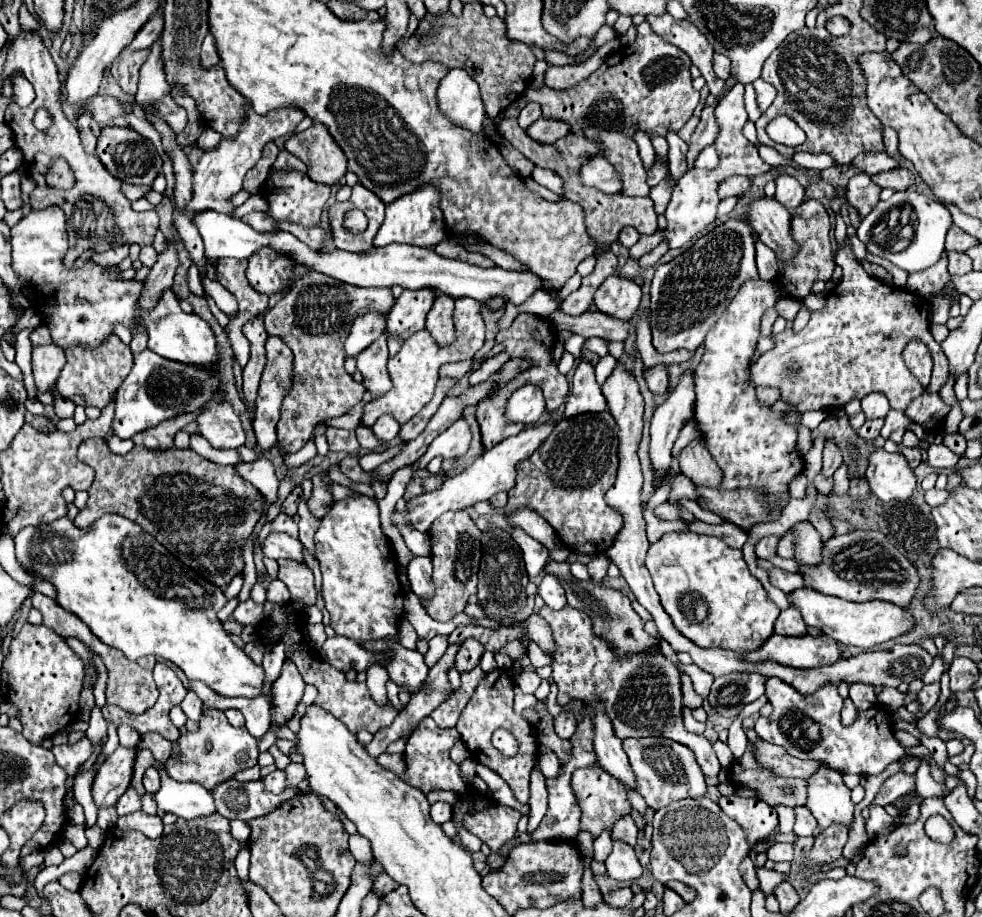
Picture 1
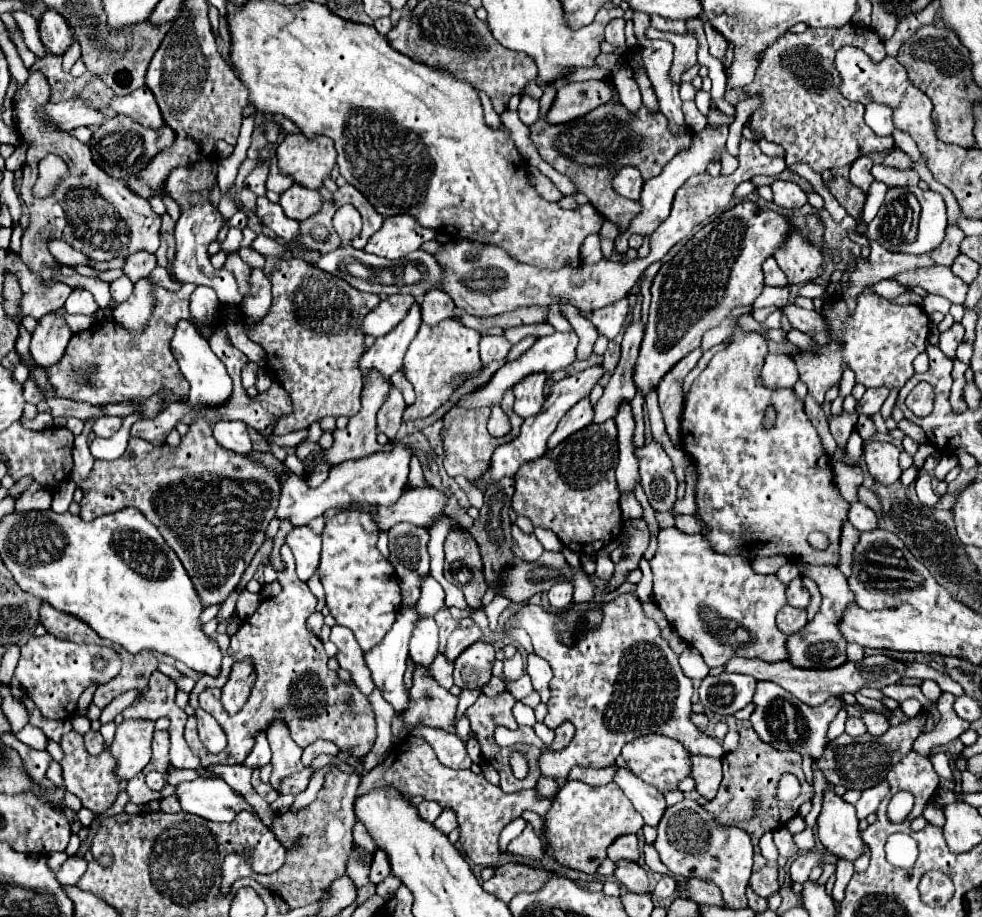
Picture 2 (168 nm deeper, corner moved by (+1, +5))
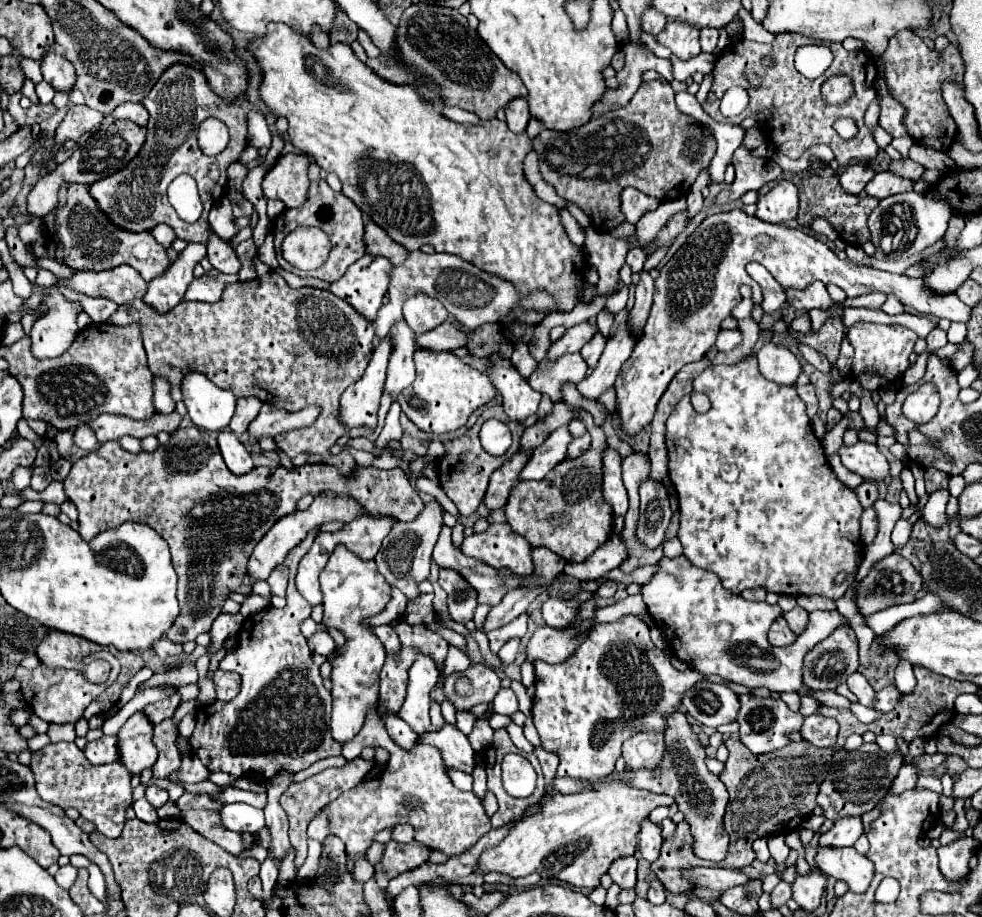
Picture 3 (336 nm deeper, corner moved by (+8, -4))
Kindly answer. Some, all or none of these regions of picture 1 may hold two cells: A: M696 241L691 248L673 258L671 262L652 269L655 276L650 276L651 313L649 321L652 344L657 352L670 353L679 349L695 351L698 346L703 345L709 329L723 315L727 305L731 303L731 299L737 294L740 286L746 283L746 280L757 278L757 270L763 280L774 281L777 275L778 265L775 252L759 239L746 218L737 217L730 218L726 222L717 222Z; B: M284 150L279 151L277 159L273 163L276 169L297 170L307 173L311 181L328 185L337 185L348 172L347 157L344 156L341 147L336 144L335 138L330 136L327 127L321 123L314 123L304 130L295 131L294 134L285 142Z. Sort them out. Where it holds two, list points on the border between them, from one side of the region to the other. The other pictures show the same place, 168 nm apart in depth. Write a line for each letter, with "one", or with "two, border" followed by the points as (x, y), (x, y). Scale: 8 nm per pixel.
A: two, border (757, 236), (754, 244), (754, 262), (757, 269)
B: two, border (285, 149), (300, 159), (306, 166), (307, 172)

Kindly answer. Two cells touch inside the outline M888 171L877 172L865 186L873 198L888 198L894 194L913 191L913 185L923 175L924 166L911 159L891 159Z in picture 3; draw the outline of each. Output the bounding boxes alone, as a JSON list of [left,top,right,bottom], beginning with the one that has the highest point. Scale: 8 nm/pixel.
[[888,159,924,183],[865,171,913,198]]

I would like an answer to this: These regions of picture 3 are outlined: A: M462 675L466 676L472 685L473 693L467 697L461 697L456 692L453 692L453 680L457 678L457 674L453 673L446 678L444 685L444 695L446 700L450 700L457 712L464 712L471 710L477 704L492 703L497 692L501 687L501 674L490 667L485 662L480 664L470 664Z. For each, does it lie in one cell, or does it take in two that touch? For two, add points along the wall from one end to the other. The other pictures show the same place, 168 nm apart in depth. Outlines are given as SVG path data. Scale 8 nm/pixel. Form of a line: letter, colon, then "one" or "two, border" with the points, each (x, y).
A: one

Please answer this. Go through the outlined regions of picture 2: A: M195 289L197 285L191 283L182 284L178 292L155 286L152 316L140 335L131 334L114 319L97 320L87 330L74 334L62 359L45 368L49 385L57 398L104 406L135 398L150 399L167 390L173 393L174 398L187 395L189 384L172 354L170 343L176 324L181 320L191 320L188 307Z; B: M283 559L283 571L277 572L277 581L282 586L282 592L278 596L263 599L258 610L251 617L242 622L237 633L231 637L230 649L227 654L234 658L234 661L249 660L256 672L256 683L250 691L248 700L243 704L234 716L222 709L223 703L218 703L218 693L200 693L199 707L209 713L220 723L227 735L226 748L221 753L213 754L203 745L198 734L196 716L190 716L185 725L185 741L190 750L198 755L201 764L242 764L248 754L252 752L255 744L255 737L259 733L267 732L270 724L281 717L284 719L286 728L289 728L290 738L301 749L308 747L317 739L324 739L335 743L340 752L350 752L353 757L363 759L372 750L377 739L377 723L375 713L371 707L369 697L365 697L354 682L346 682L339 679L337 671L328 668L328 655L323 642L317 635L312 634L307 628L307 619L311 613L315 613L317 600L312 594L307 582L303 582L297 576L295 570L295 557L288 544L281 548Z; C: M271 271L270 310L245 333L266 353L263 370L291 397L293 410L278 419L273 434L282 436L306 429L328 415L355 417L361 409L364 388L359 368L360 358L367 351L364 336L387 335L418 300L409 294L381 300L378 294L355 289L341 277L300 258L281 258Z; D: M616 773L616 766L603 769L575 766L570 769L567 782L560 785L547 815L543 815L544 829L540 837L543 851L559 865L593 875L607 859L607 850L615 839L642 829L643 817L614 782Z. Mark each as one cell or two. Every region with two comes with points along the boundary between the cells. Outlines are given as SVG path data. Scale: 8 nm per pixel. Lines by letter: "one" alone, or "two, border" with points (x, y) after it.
A: one
B: one
C: two, border (380, 299), (361, 321), (361, 330), (365, 334)
D: two, border (567, 781), (573, 779), (581, 780), (592, 785), (603, 785), (613, 782)

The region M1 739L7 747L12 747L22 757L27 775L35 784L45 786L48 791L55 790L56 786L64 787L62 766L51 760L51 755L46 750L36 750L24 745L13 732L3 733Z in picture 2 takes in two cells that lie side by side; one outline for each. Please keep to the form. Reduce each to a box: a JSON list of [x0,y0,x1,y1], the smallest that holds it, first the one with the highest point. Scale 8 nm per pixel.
[[1,732,56,791],[45,760,64,787]]

